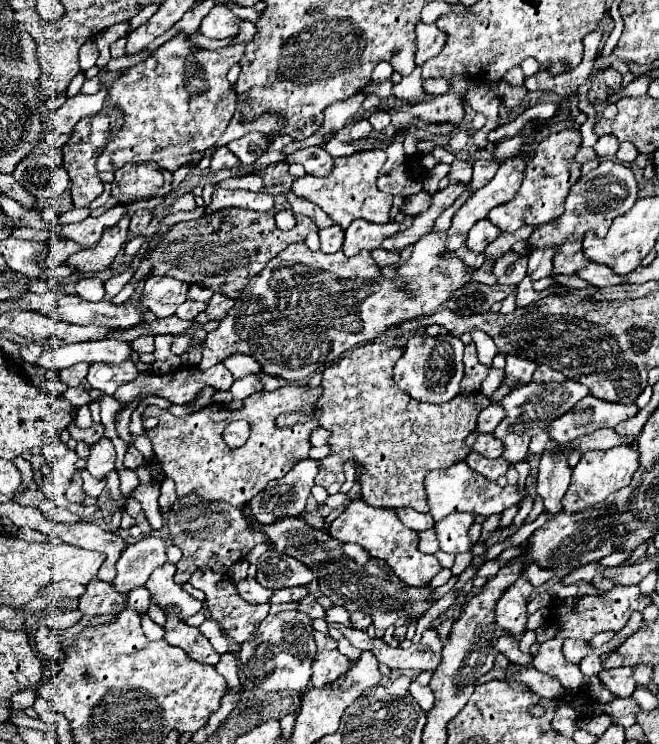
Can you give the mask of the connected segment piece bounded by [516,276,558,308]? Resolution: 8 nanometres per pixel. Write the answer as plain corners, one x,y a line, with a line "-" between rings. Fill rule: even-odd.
526,276
516,287
516,303
517,307
526,307
537,300
547,297
551,293
555,293
558,284
554,282
547,290
536,292
532,287
532,280

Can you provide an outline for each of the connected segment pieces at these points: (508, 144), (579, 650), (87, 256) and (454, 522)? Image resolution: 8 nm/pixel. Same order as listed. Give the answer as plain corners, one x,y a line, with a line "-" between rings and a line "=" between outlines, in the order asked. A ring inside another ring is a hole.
519,134
513,136
513,138
505,138
505,140
501,140
501,142
495,146
493,156
495,156
499,162
503,162
503,160
515,156
517,150
521,148
521,144
523,144
523,138
521,138
=
567,640
563,644
563,656
571,664
579,664
591,650
593,650
591,644
583,642
583,640
=
125,214
121,222
111,228
105,228
99,242
93,248
83,248
67,258
67,264
75,266
79,272
97,272
113,264
113,258
119,254
121,246
127,242
127,224
129,216
=
451,514
439,524
435,524
435,534
441,542
441,550
449,554
459,554
467,552
471,542
469,542
469,526
473,524
473,514

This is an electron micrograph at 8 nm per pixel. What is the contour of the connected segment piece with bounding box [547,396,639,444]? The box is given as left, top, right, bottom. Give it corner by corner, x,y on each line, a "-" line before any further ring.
585,396
579,404
575,404
575,408
555,420
547,432
557,444
567,444
587,432
595,432
595,428
615,428
617,424
633,418
637,412
637,404
607,402
595,396

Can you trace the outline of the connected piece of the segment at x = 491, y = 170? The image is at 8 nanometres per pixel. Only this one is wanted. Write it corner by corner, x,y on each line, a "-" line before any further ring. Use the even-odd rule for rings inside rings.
477,160
473,164
473,180
471,180
473,188
477,190
483,184
487,184
495,176
497,168
499,168
499,162
495,162
495,160

